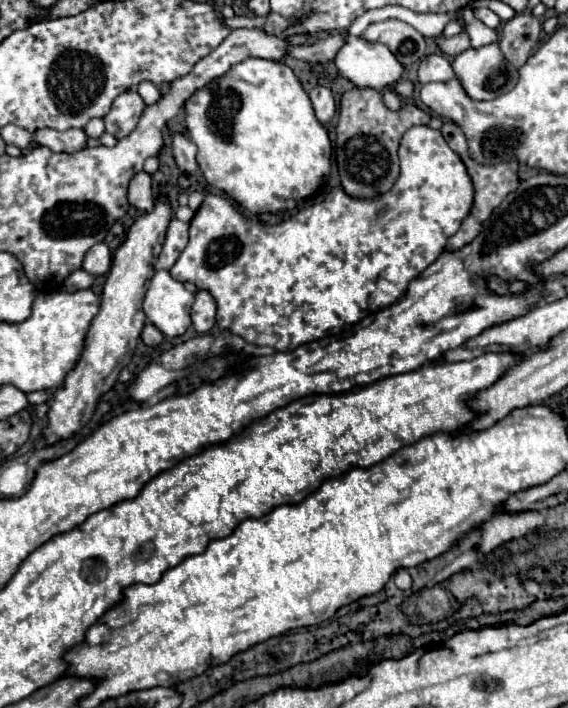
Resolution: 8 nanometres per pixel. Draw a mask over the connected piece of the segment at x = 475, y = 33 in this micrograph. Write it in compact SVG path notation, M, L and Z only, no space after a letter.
M465 6L465 8L461 10L461 18L463 18L463 26L465 26L465 30L467 30L469 38L471 38L471 46L473 46L473 48L481 48L481 46L491 44L491 42L497 40L495 30L487 28L485 24L481 24L481 20L477 20L477 18L473 16L473 8Z

